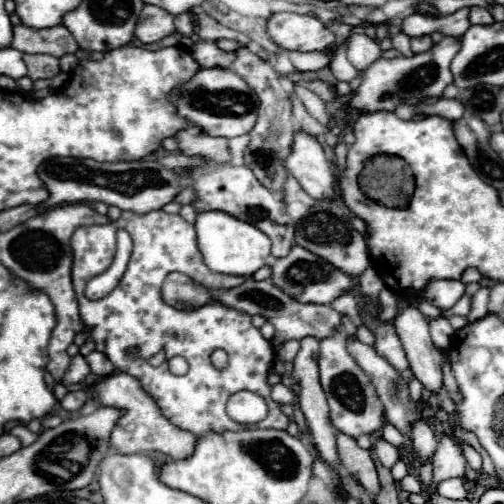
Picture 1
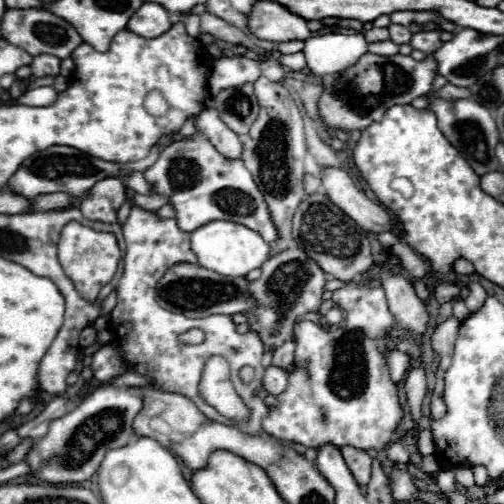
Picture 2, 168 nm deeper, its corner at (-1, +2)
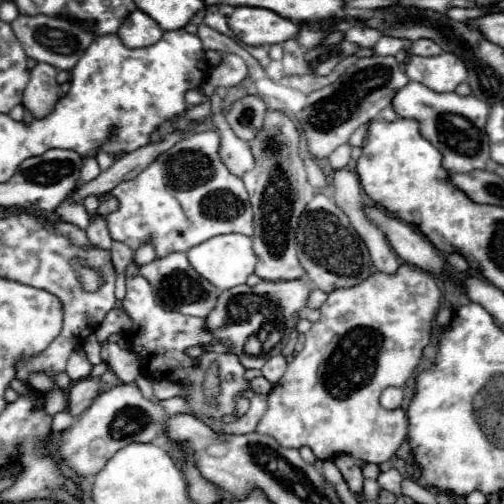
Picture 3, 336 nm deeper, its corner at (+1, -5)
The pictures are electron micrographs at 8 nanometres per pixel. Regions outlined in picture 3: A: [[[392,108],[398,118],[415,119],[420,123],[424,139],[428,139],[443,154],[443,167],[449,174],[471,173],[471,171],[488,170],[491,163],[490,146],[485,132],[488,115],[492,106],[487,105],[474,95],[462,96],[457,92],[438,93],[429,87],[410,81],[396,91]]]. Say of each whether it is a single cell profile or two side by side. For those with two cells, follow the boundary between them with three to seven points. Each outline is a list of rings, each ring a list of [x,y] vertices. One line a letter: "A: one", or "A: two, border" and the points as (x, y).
A: one

